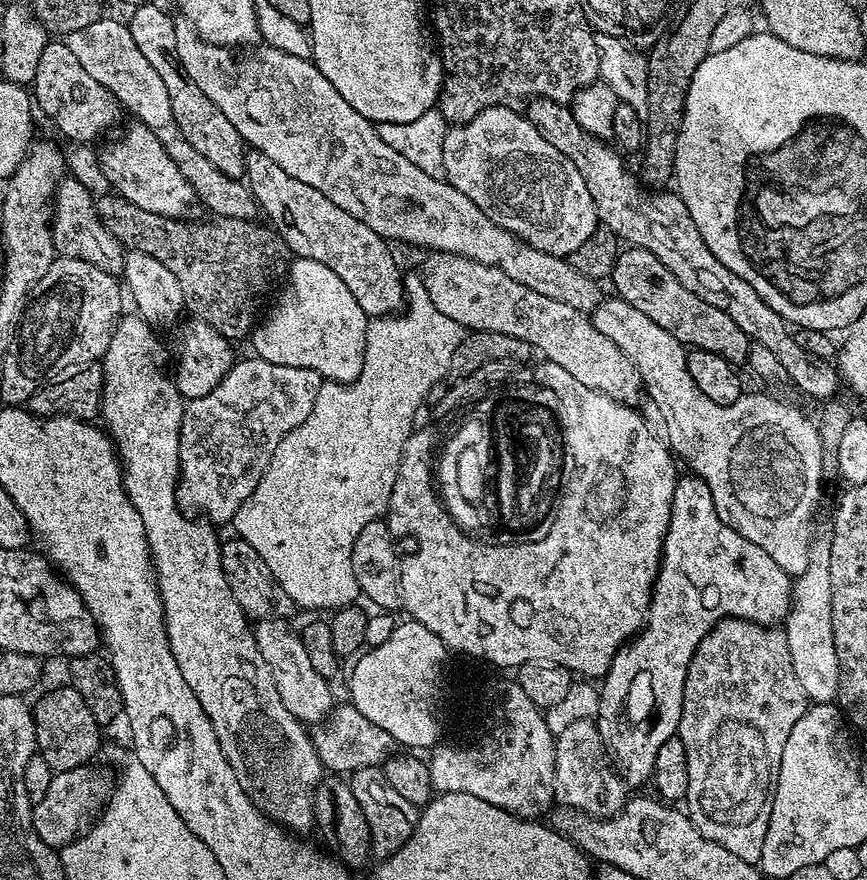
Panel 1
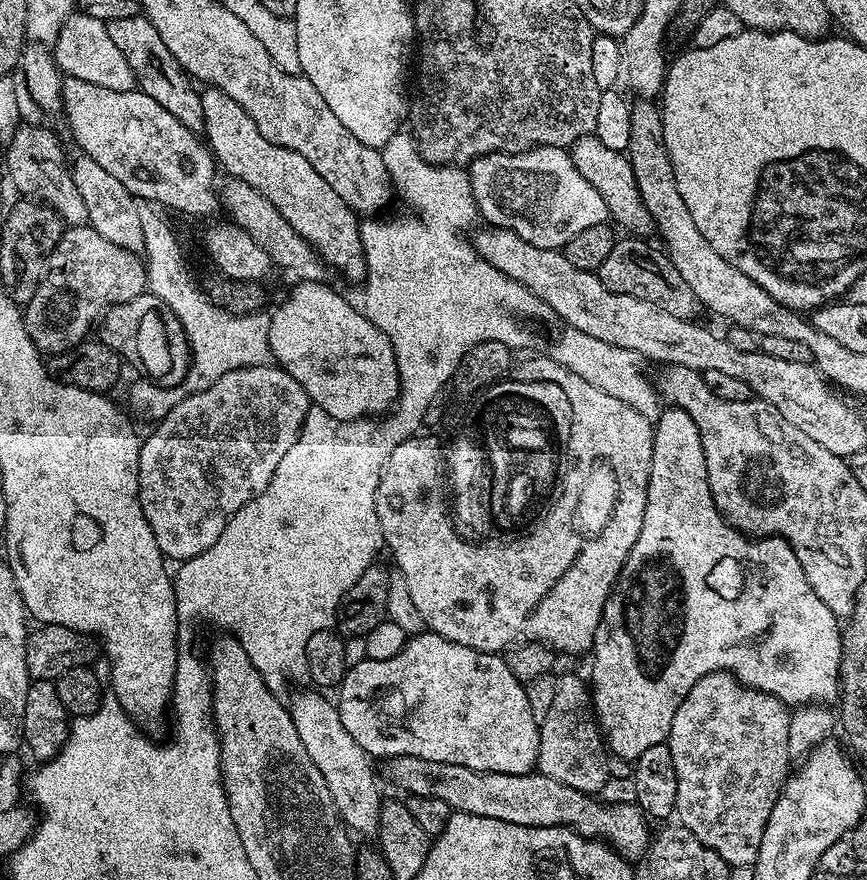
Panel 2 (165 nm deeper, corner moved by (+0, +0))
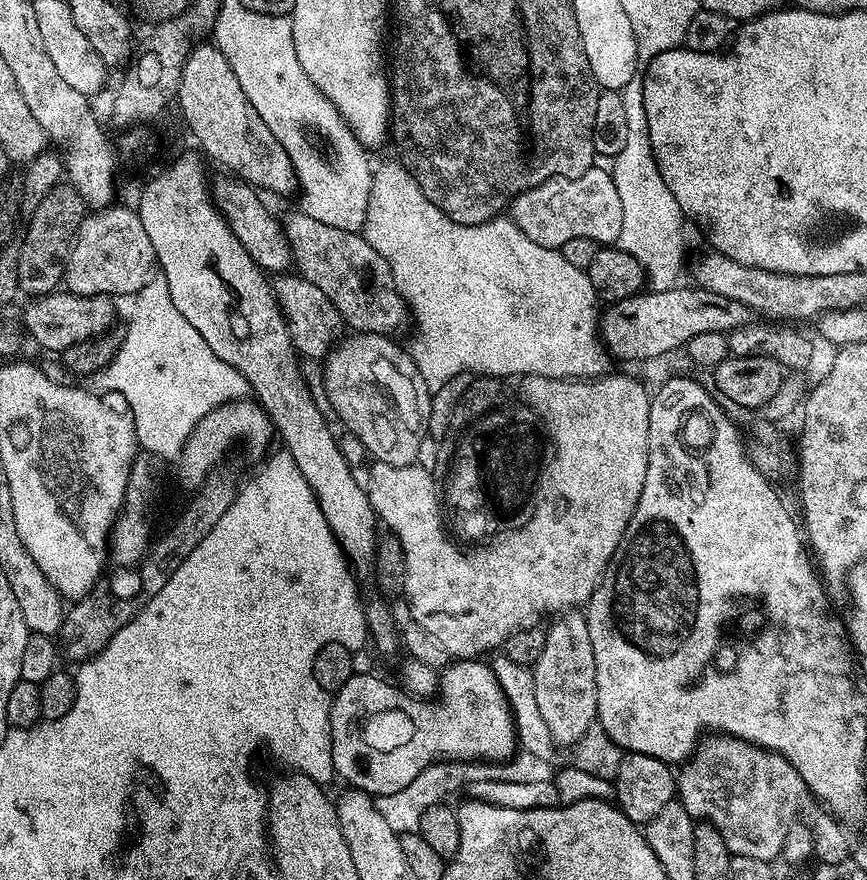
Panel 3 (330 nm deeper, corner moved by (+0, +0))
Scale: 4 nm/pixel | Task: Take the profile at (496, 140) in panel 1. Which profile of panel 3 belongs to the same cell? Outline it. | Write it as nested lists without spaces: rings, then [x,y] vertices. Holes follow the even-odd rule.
[[[594,166],[578,178],[555,176],[512,199],[510,219],[538,246],[560,248],[570,238],[590,238],[598,246],[615,245],[622,231],[622,202],[611,171]]]

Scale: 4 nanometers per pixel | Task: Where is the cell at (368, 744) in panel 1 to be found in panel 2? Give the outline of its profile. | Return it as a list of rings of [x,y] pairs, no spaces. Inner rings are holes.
[[[410,754],[389,755],[383,764],[382,776],[385,781],[388,779],[394,787],[401,788],[408,796],[438,798],[442,802],[446,802],[446,806],[452,812],[465,812],[482,818],[498,818],[498,822],[510,822],[514,826],[568,828],[579,836],[604,841],[605,844],[611,846],[613,852],[617,852],[619,856],[629,862],[645,859],[650,843],[649,821],[637,803],[605,804],[600,798],[579,788],[566,786],[562,782],[554,782],[554,778],[542,775],[539,770],[533,770],[526,774],[502,774],[498,770],[454,766],[452,760],[427,760],[426,758],[414,758]]]

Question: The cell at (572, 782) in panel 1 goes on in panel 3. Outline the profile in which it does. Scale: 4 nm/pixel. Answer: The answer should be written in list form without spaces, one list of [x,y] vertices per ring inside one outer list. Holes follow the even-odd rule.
[[[565,610],[555,617],[552,625],[547,625],[544,633],[542,654],[538,654],[536,663],[531,665],[534,678],[534,702],[538,702],[538,711],[546,718],[552,740],[557,746],[576,744],[597,723],[596,707],[598,690],[596,689],[596,671],[594,670],[594,646],[590,646],[590,626],[588,617],[580,610]]]

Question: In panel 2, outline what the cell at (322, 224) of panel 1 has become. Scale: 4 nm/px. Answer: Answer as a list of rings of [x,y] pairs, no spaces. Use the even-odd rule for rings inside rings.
[[[208,86],[201,91],[200,97],[204,115],[202,136],[212,149],[217,165],[223,171],[225,168],[231,179],[250,182],[262,198],[270,198],[270,202],[278,206],[278,214],[282,214],[282,218],[286,218],[286,222],[306,238],[308,245],[329,269],[337,268],[348,280],[363,281],[368,275],[368,267],[362,250],[360,220],[357,213],[338,198],[326,178],[322,178],[322,174],[318,174],[302,154],[294,154],[294,150],[286,150],[264,137],[262,130],[254,126],[254,118],[250,118],[250,114],[230,98],[230,94]]]

